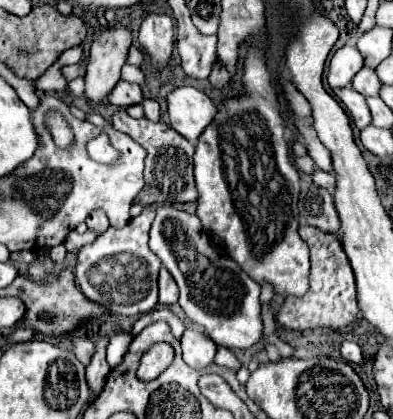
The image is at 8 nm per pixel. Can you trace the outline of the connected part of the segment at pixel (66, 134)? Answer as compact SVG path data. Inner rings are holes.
M50 112L48 118L46 118L46 124L50 126L50 132L54 136L54 142L58 146L66 148L66 144L70 144L70 140L72 140L72 130L66 124L66 120L58 112Z

